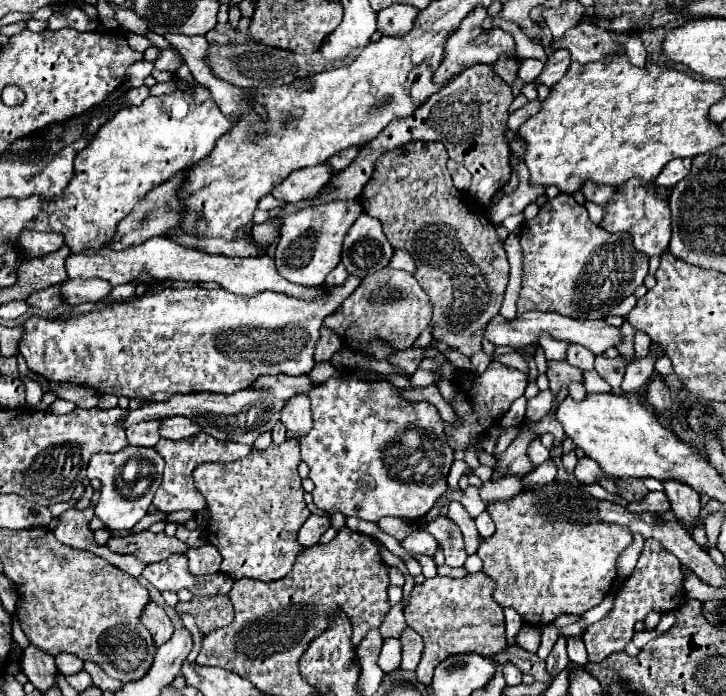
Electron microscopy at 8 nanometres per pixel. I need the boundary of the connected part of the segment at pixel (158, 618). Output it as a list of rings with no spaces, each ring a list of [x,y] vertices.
[[[154,602],[148,604],[148,608],[144,610],[144,626],[152,632],[152,638],[156,640],[156,646],[160,644],[166,644],[172,634],[174,634],[174,626],[172,626],[172,620],[166,616],[166,612],[156,606]]]

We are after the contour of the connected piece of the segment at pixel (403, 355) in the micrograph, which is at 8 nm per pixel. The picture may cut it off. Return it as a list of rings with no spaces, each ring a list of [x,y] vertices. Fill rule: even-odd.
[[[408,348],[408,350],[402,350],[402,352],[394,352],[388,362],[394,364],[396,368],[400,368],[406,376],[414,374],[418,370],[418,364],[422,362],[424,358],[424,350],[414,350],[414,348]]]

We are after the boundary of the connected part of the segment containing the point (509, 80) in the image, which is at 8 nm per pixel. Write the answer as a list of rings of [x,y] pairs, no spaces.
[[[516,52],[512,54],[500,54],[500,58],[492,64],[492,70],[506,82],[506,84],[514,84],[514,78],[516,78],[516,72],[520,68],[520,58]]]

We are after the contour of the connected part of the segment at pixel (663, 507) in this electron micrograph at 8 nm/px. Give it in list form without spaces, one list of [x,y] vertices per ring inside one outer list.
[[[648,492],[640,502],[632,502],[628,506],[632,506],[632,512],[660,512],[660,514],[664,514],[666,510],[670,510],[670,504],[668,504],[668,498],[664,492]]]

